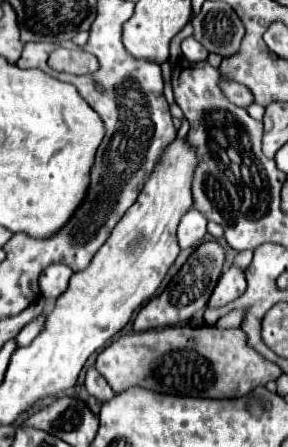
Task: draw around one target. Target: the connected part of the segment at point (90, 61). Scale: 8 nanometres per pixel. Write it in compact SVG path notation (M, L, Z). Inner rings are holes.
M54 49L48 57L48 65L54 71L64 71L72 75L90 75L98 71L98 59L82 49Z

